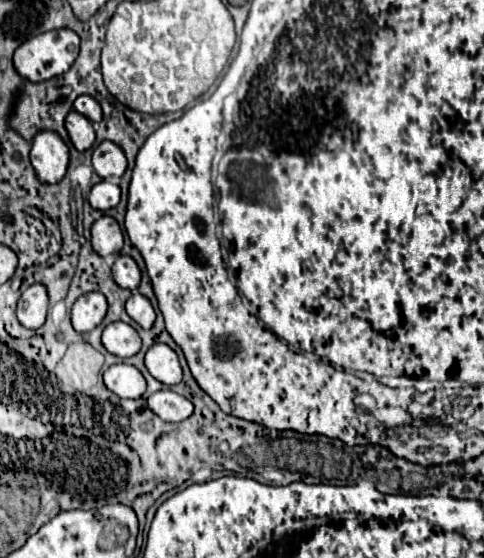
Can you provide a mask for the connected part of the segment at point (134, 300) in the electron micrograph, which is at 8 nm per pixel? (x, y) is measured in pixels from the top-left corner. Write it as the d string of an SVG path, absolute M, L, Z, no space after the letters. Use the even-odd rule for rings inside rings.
M134 290L132 296L128 298L128 302L126 302L126 312L128 312L128 316L130 316L132 320L136 320L136 322L138 322L142 328L146 328L146 330L152 328L154 318L156 318L150 300L148 300L146 296L142 296L138 290Z

